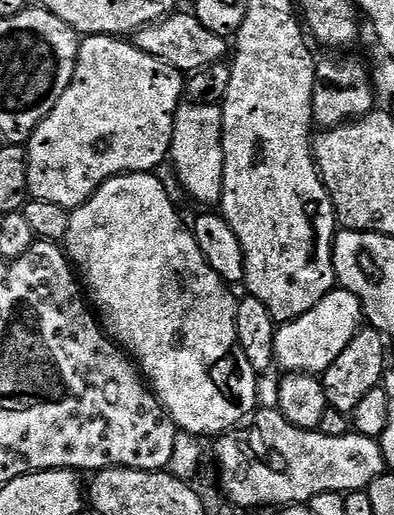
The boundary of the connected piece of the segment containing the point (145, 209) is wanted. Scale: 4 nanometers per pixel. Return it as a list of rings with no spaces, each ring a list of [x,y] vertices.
[[[130,172],[122,176],[114,176],[107,180],[81,208],[71,213],[68,233],[65,234],[62,244],[82,281],[83,291],[99,319],[100,327],[135,361],[141,373],[150,381],[152,391],[160,399],[171,419],[175,421],[177,429],[199,438],[207,438],[206,436],[216,438],[224,435],[225,432],[233,431],[241,425],[239,423],[242,420],[249,415],[250,418],[257,411],[260,378],[237,342],[237,297],[232,297],[228,293],[231,292],[229,285],[225,284],[218,274],[214,274],[214,270],[210,270],[206,258],[202,258],[202,250],[198,250],[198,242],[193,238],[186,224],[180,221],[180,216],[172,204],[175,204],[173,197],[164,189],[164,181],[159,175],[156,177],[156,174],[147,172]]]

